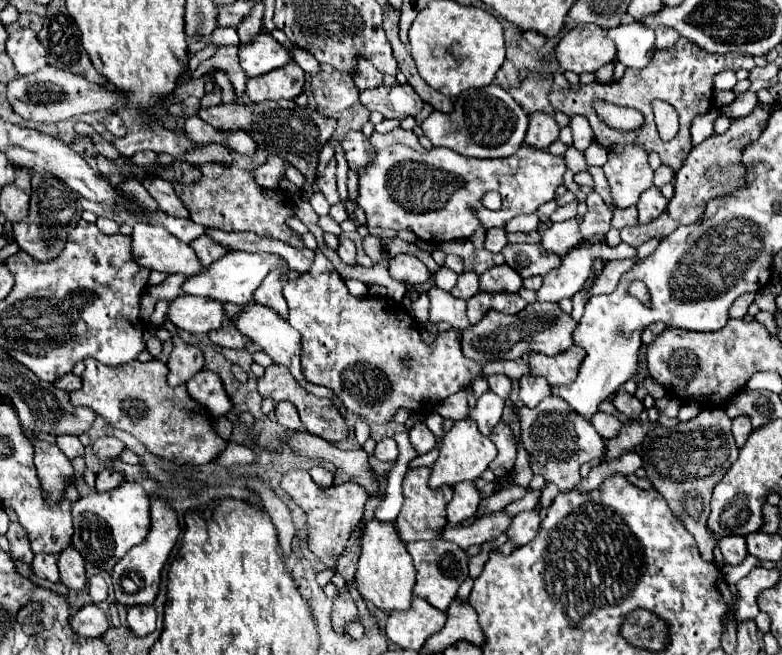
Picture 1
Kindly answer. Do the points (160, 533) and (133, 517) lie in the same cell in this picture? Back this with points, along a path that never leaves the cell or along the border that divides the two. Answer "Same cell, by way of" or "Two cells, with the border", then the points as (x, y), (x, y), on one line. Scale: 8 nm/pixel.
Two cells, with the border (113, 569), (114, 565), (117, 565), (117, 562), (122, 557), (125, 557), (125, 554), (133, 546), (140, 544), (148, 536), (151, 529), (151, 499)

